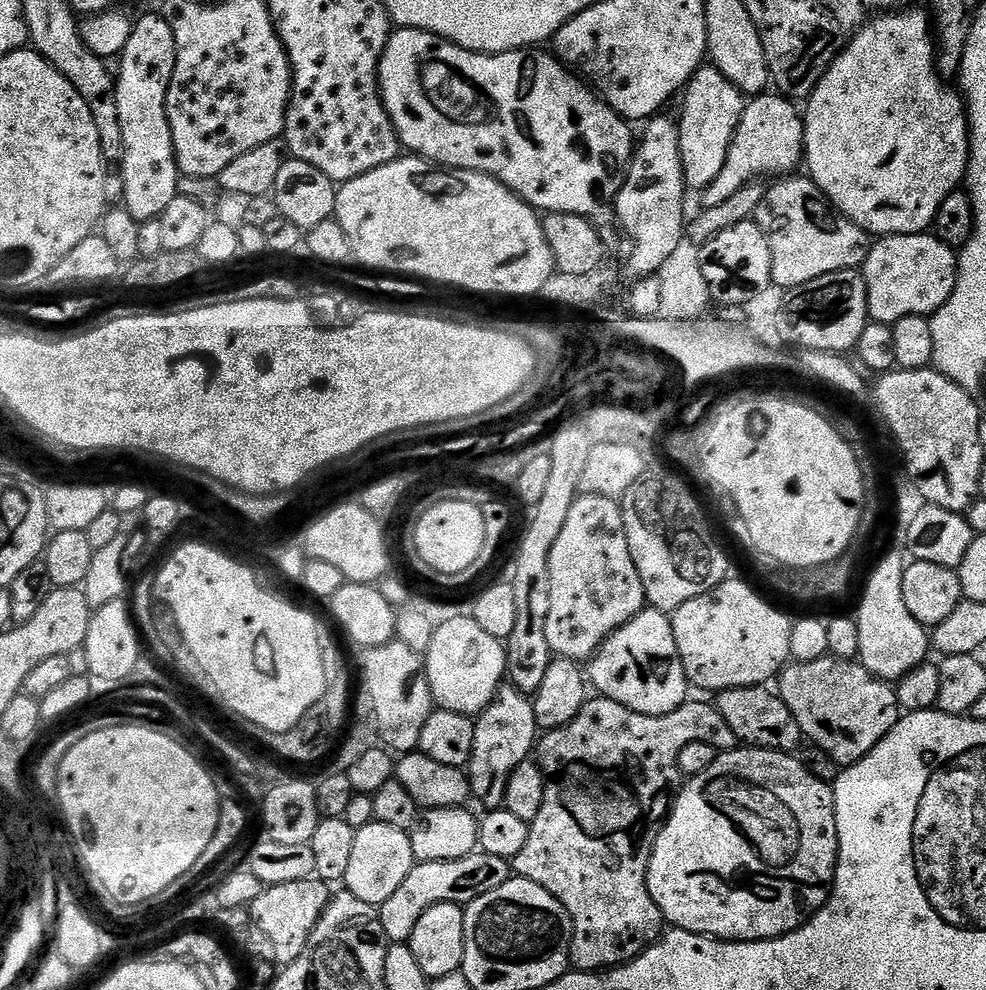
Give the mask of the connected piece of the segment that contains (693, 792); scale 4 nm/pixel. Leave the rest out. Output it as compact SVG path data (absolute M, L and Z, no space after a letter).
M737 746L731 752L719 753L710 770L691 777L679 789L667 820L656 832L656 844L652 847L648 863L648 893L672 928L681 928L699 936L712 936L715 940L773 940L798 930L828 901L840 853L836 793L831 783L820 781L807 769L803 759L796 758L787 752L775 752L769 748Z

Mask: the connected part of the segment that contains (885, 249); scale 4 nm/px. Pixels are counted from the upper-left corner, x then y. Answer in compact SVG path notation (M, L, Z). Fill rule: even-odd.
M919 232L913 236L886 236L877 239L869 247L868 256L862 265L862 275L866 282L869 321L894 325L907 316L931 317L939 313L940 308L946 306L950 294L954 294L957 263L957 249L942 243L935 234Z

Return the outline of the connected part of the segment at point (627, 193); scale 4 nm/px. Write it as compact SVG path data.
M657 114L643 125L644 133L641 136L639 133L628 171L624 173L624 184L614 201L616 216L624 227L623 235L628 235L632 243L624 264L624 272L632 282L655 277L686 236L686 185L680 153L680 126L673 117L671 120L664 115Z

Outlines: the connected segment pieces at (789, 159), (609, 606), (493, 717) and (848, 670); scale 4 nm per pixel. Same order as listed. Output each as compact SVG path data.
M783 94L753 96L744 105L742 122L738 122L738 130L730 142L730 154L726 154L726 163L718 178L710 182L710 186L702 189L703 207L719 206L726 202L738 190L748 184L759 181L760 176L783 178L795 173L804 160L804 118L801 109L795 108L793 101Z
M593 492L577 495L566 524L558 540L549 552L550 614L546 620L546 639L550 650L557 657L577 662L591 661L607 636L617 632L630 622L648 604L646 590L642 586L642 574L634 566L634 554L630 554L630 542L626 538L624 509L620 500L611 500Z
M513 686L501 687L486 711L477 717L474 750L471 761L466 765L468 781L471 782L473 797L491 810L504 803L510 774L526 759L531 757L538 740L539 728L534 718L532 700Z
M824 655L814 661L789 663L778 677L778 695L786 702L790 714L798 722L801 733L812 739L811 743L821 748L841 766L857 764L863 756L868 756L886 734L900 721L902 709L897 696L897 689L889 681L880 680L866 670L864 665L855 659L842 660L839 656Z

